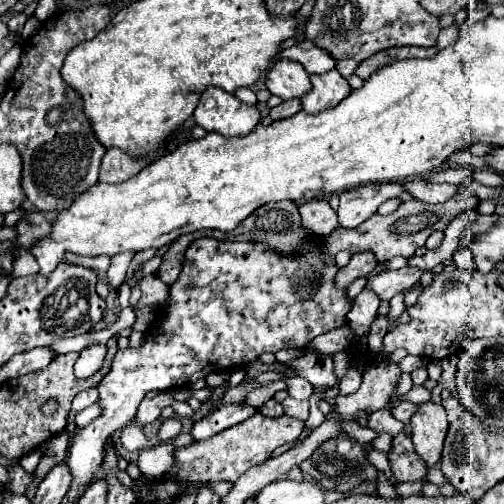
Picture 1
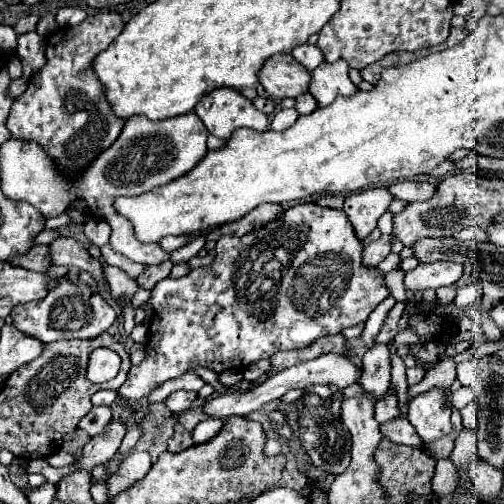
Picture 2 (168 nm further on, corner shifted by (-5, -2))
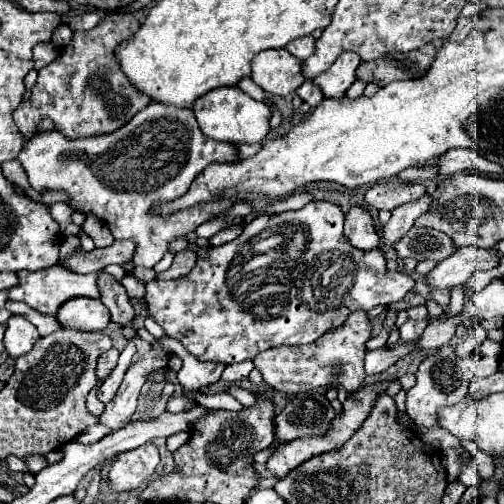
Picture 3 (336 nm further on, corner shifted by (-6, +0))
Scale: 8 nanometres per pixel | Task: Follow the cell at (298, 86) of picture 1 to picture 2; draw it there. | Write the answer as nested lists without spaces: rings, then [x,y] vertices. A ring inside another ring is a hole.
[[[277,54],[259,70],[259,82],[273,98],[297,98],[309,90],[311,74],[291,54]]]

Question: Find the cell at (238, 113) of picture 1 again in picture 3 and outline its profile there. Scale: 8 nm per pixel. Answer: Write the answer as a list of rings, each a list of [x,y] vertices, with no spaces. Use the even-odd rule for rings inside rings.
[[[238,86],[210,90],[208,94],[204,94],[192,104],[192,112],[198,120],[202,134],[214,140],[232,142],[232,144],[254,144],[254,142],[262,142],[270,132],[270,126],[268,126],[270,108],[264,102],[252,100]]]

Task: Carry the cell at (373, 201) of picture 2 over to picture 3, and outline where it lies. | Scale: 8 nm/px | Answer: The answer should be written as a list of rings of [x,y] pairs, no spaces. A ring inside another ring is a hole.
[[[354,206],[348,216],[346,216],[346,222],[344,222],[344,236],[348,238],[348,242],[358,248],[358,250],[374,250],[378,248],[378,234],[374,230],[374,222],[372,222],[372,216],[368,214],[368,210],[364,208],[358,208]]]

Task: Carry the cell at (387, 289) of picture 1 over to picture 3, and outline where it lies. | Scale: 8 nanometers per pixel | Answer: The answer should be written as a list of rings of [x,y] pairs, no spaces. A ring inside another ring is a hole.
[[[478,246],[460,248],[450,258],[438,262],[438,266],[424,280],[434,288],[462,286],[474,272],[496,268],[500,260],[498,254],[500,252],[496,248],[478,248]]]

